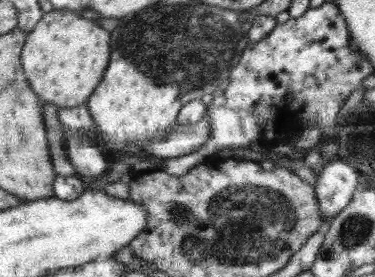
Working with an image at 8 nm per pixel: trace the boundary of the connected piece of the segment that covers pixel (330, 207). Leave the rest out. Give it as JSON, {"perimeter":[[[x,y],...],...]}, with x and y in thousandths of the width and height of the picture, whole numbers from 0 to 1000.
{"perimeter":[[[915,578],[877,581],[845,635],[840,679],[856,729],[856,769],[869,823],[883,791],[933,744],[952,671],[952,621]]]}

